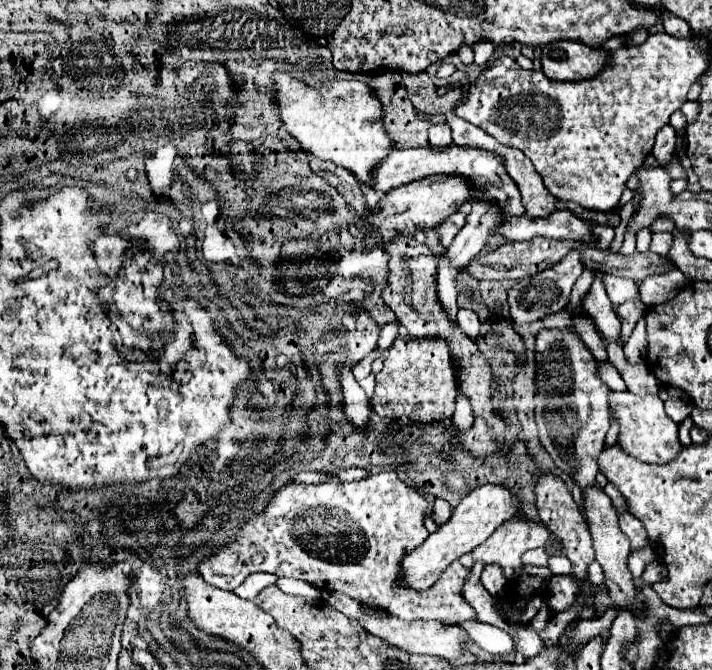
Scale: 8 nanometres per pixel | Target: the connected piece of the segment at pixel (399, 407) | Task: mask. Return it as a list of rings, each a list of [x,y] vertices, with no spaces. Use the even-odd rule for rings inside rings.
[[[400,335],[394,339],[384,359],[382,371],[376,373],[376,387],[370,399],[372,411],[388,421],[408,419],[412,425],[444,421],[454,413],[456,371],[448,343],[442,339],[410,339]]]

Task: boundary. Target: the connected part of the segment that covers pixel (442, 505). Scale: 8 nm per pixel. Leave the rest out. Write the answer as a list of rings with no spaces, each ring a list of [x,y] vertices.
[[[434,499],[434,507],[432,507],[432,519],[434,523],[442,523],[442,521],[448,521],[450,517],[450,505],[442,499]]]

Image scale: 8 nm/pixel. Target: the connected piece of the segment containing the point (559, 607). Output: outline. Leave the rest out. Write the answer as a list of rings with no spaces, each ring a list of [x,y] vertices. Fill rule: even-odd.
[[[572,575],[552,577],[548,583],[548,595],[550,595],[548,607],[552,607],[554,613],[560,613],[576,601],[576,593],[578,593],[578,583]]]

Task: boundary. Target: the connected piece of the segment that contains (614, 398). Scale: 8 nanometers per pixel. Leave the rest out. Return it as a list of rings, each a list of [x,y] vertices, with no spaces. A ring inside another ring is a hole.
[[[630,391],[624,393],[610,393],[610,411],[620,423],[620,435],[618,443],[624,447],[624,451],[644,463],[656,463],[664,465],[676,459],[676,455],[682,451],[682,443],[678,439],[678,425],[666,415],[664,403],[658,395],[646,395],[638,397]]]

